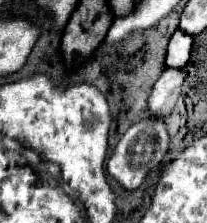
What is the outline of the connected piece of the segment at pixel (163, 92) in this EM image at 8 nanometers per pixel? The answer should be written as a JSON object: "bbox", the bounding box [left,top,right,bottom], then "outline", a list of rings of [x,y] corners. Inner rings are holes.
{"bbox":[148,70,184,118],"outline":[[[164,70],[162,76],[156,80],[156,84],[150,90],[148,96],[148,114],[154,118],[166,118],[174,106],[176,100],[180,96],[180,88],[182,88],[182,80],[184,80],[184,70],[178,72],[170,72]]]}

